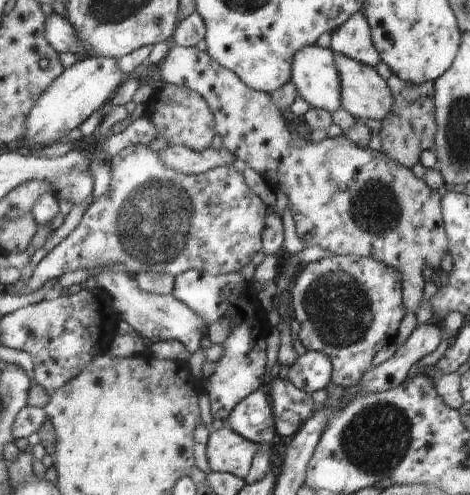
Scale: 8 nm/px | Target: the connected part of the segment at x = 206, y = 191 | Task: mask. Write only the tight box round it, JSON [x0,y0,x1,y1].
[27,145,268,292]

